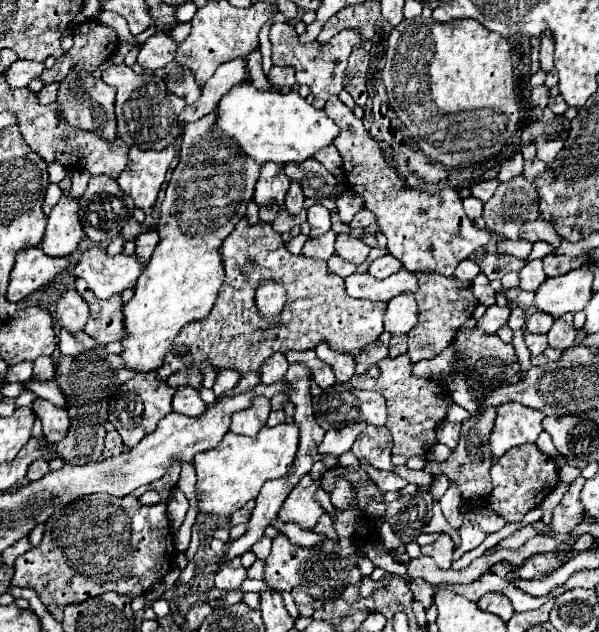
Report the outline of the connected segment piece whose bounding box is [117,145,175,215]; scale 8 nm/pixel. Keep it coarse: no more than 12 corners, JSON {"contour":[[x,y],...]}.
{"contour":[[173,145],[163,151],[131,147],[119,187],[151,213]]}

